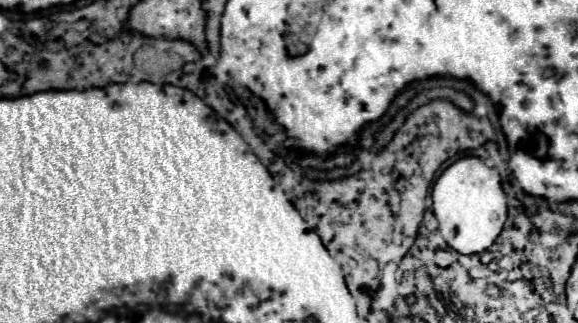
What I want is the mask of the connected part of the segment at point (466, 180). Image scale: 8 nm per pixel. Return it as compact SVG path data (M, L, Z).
M461 157L451 167L447 167L443 171L443 175L437 179L431 197L433 197L433 213L439 223L437 231L443 235L447 245L451 249L459 251L461 255L473 255L473 253L481 253L481 251L489 249L493 245L493 241L499 237L503 223L507 219L507 199L501 189L499 173L479 157Z

